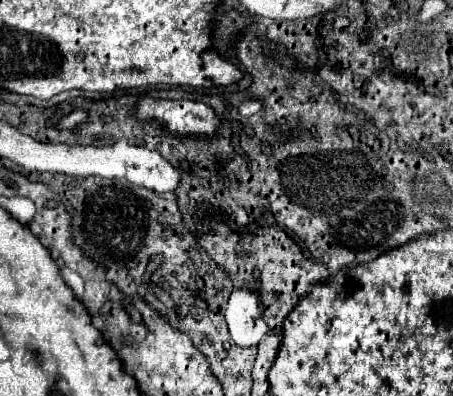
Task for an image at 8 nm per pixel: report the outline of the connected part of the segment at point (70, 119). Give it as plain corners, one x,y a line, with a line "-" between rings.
75,108
75,110
71,110
69,114
65,114
65,116
57,122
57,128
59,128
59,130
73,130
73,128
77,128
79,124
85,124
85,120
89,118
87,114
89,114
89,110
85,110
85,108

